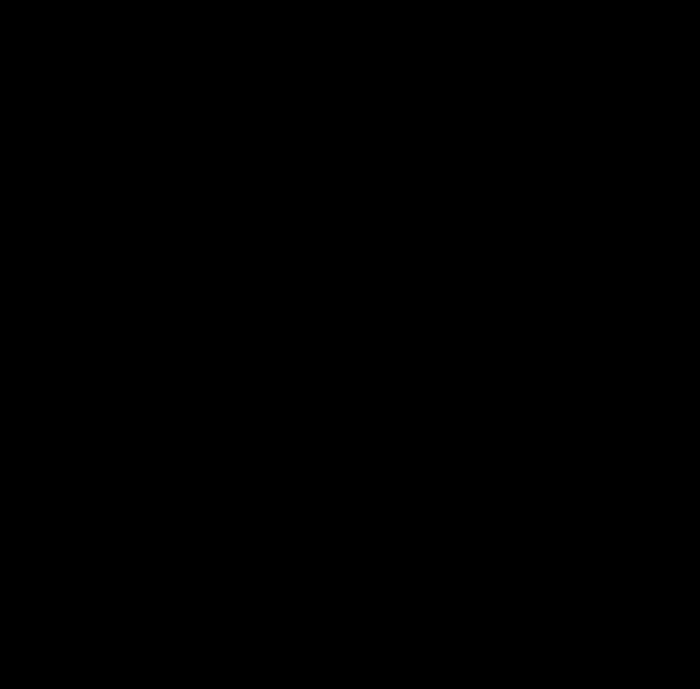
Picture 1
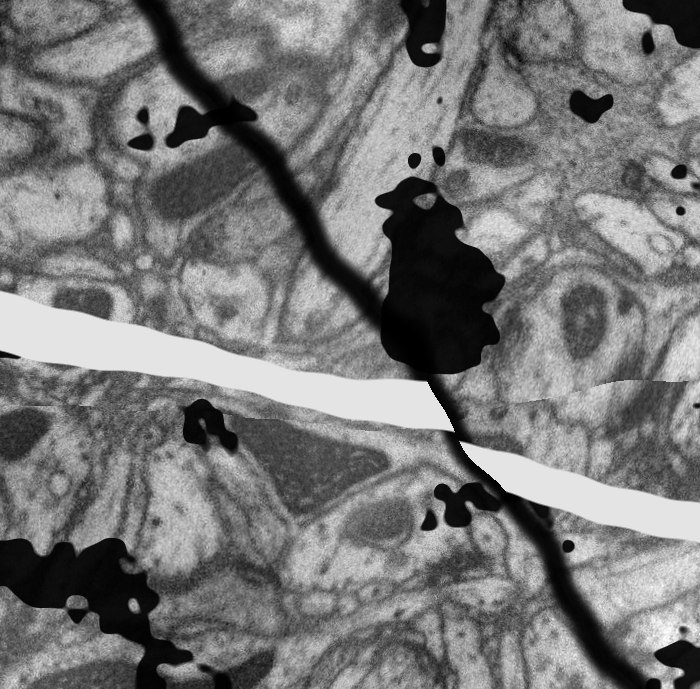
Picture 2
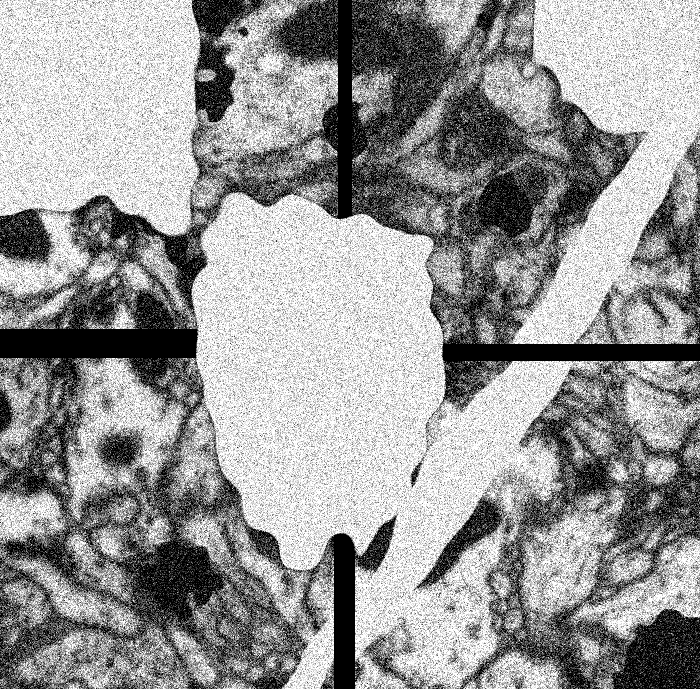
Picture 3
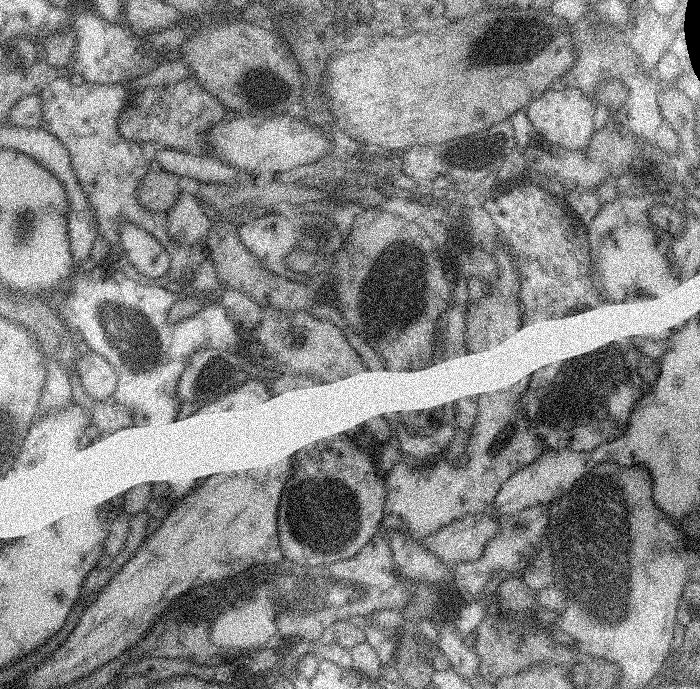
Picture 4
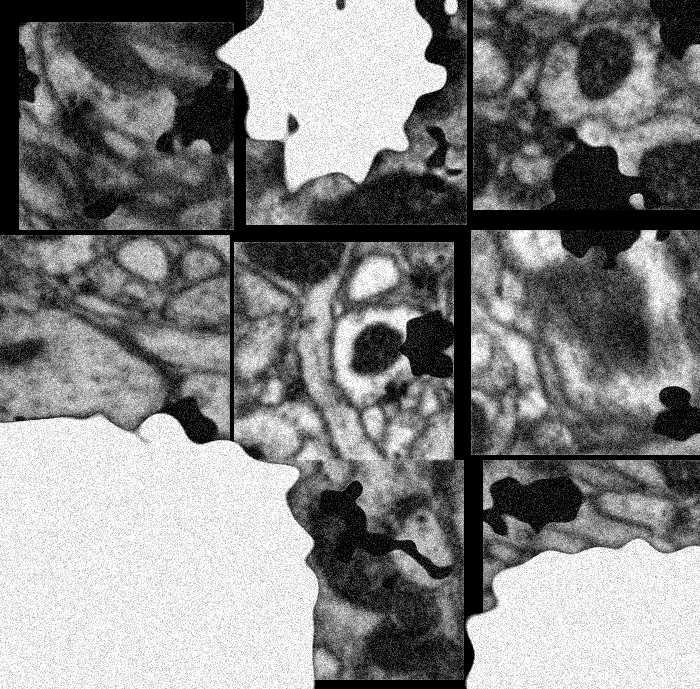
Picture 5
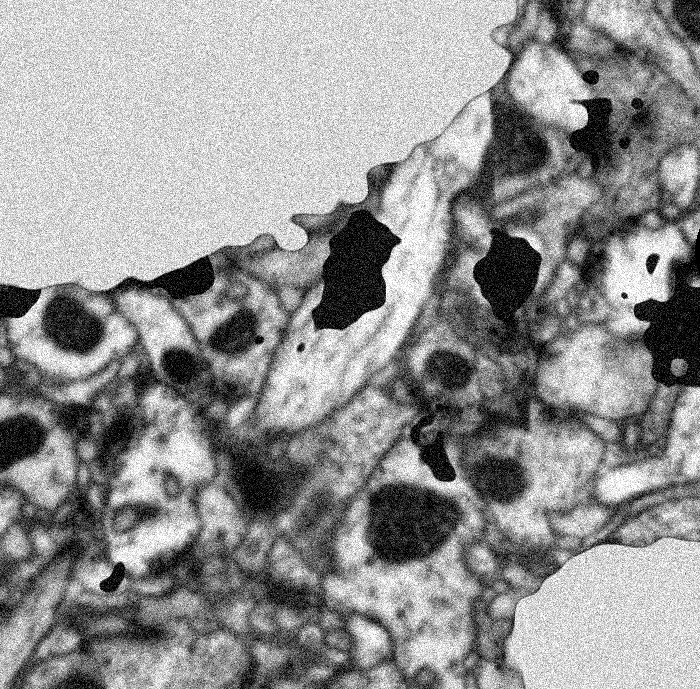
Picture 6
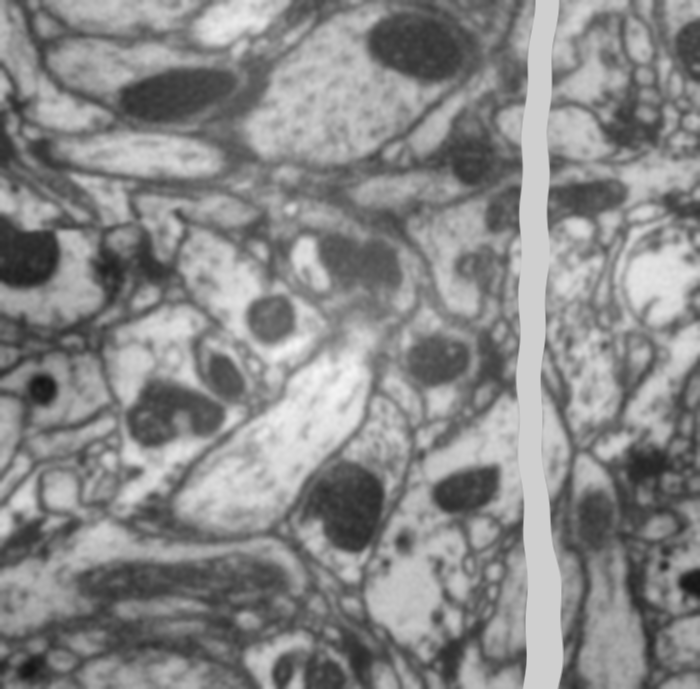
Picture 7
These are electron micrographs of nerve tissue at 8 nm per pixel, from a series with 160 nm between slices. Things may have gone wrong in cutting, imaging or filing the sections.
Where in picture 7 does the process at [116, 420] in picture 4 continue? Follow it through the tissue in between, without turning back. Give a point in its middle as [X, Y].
[64, 443]

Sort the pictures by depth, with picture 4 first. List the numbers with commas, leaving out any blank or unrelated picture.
4, 7, 3, 6, 2, 5

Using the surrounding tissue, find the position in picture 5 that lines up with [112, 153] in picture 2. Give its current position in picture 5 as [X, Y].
[137, 413]

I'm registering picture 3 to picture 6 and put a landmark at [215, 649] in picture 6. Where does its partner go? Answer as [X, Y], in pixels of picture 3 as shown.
[188, 643]

